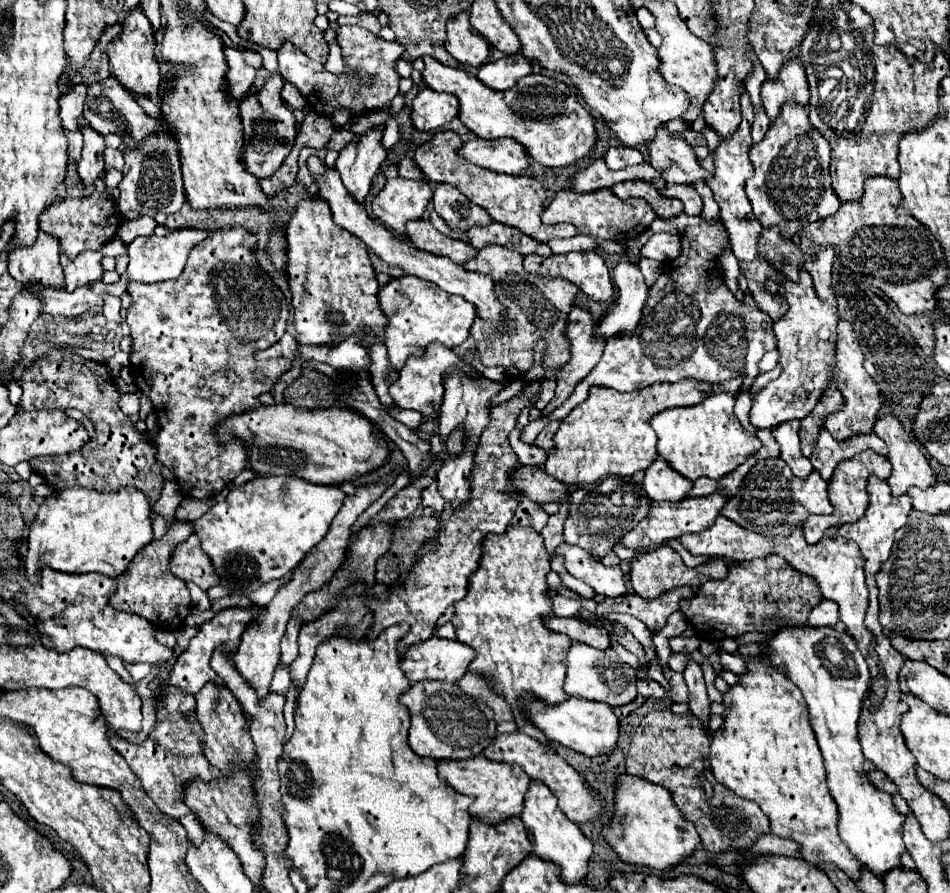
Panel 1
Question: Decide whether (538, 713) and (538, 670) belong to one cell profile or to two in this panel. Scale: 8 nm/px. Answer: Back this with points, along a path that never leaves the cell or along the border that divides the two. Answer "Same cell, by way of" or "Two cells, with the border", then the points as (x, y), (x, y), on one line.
Two cells, with the border (548, 739), (541, 729), (529, 719), (524, 706), (526, 696), (538, 699), (543, 705), (554, 705), (566, 701)

